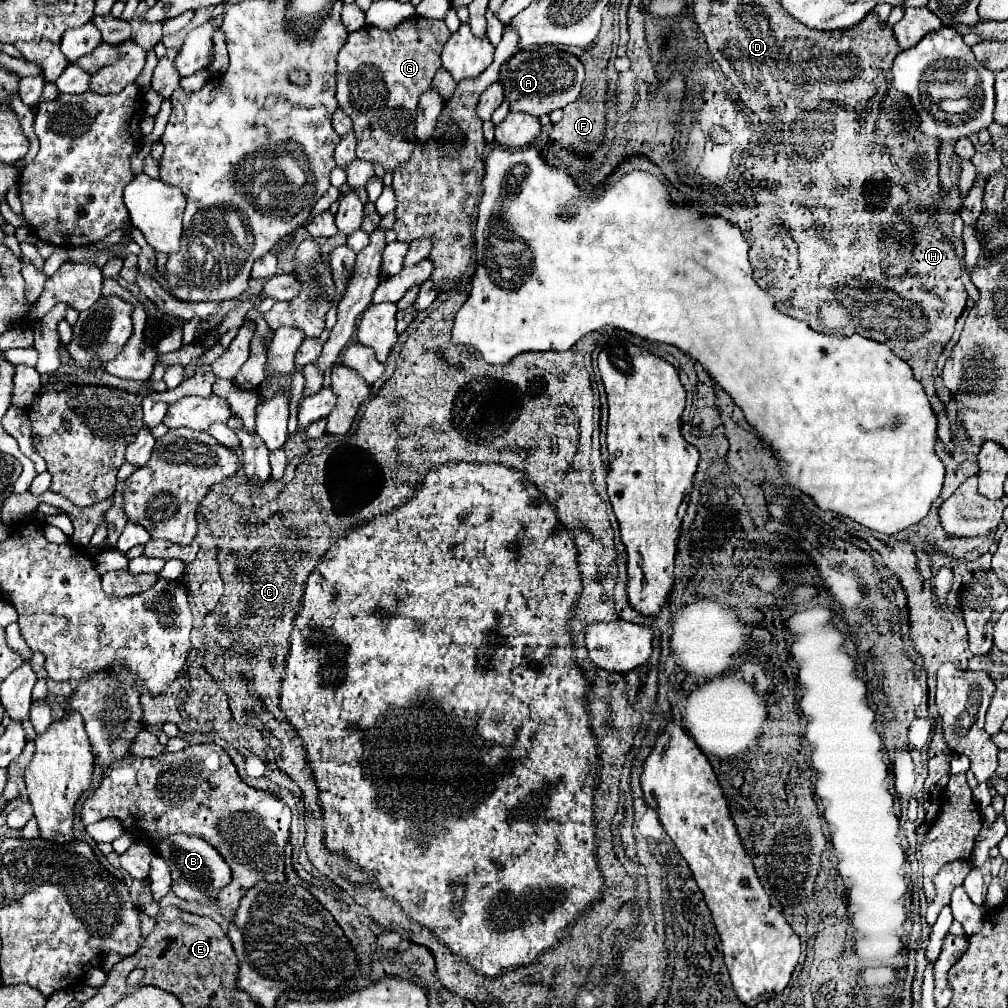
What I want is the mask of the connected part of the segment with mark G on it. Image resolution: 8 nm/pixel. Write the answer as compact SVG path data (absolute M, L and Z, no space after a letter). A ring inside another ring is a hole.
M409 17L393 31L381 31L377 27L365 25L363 29L349 35L347 43L341 47L337 57L337 103L353 119L353 129L357 133L357 157L365 161L377 161L385 171L393 171L399 163L409 159L415 143L415 117L417 117L417 99L431 85L433 75L437 73L441 49L449 39L451 31L441 19ZM381 75L387 89L385 101L381 91Z

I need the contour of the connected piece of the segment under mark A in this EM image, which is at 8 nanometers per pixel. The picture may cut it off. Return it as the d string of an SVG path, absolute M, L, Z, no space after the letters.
M553 45L519 51L513 55L505 75L505 93L511 101L511 111L523 111L533 117L549 115L555 109L563 109L579 97L583 83L583 63L573 55Z

